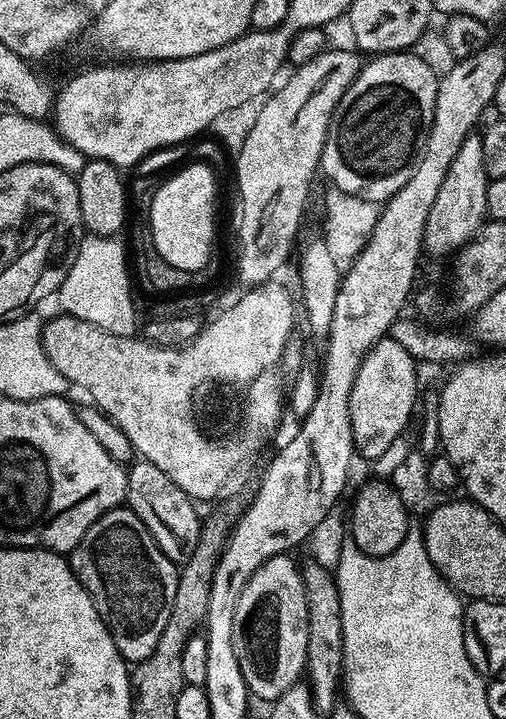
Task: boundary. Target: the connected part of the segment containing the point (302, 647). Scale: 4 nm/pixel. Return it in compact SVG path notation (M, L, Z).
M283 554L271 557L249 578L234 612L233 648L253 697L277 700L301 679L307 662L307 596L301 569Z

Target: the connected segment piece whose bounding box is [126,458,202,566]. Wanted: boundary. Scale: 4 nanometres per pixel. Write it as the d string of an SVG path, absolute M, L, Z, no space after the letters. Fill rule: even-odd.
M145 458L137 459L127 469L127 474L127 507L138 514L146 530L150 530L154 542L172 559L173 564L184 565L194 554L194 548L198 546L202 535L202 519L196 513L197 505L192 497L187 496L177 484L170 482L170 478L166 478L166 474L162 474L162 470L154 466L154 462Z

